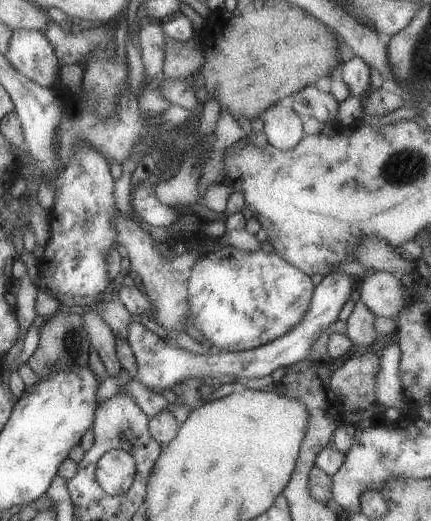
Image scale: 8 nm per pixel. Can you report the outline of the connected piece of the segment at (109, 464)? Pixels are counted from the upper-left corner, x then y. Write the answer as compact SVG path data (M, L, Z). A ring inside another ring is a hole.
M112 448L96 462L94 475L104 492L114 496L124 494L132 486L136 471L136 462L128 451Z

